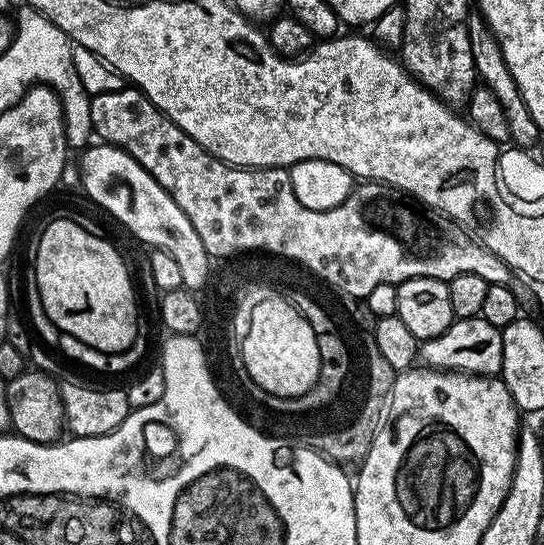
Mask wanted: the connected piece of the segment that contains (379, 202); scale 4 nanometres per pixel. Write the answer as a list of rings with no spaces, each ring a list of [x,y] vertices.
[[[133,85],[123,86],[120,91],[109,91],[108,93],[95,95],[91,98],[90,104],[92,105],[92,125],[94,126],[95,136],[101,142],[111,143],[112,146],[118,147],[121,151],[127,151],[141,167],[148,169],[148,173],[152,173],[152,177],[156,177],[158,184],[171,195],[176,201],[176,205],[180,205],[180,209],[184,209],[184,213],[188,213],[188,221],[192,221],[192,225],[196,225],[196,233],[200,233],[200,241],[204,241],[204,249],[208,249],[211,257],[219,257],[223,251],[231,251],[236,247],[272,247],[278,252],[286,252],[286,255],[297,256],[298,259],[306,260],[310,267],[317,268],[318,271],[322,272],[322,275],[326,275],[328,279],[333,279],[334,283],[340,284],[342,290],[347,291],[348,294],[355,295],[361,301],[365,300],[368,293],[372,293],[372,289],[376,289],[376,285],[381,283],[397,285],[416,277],[432,277],[433,279],[449,281],[449,279],[456,277],[460,273],[476,273],[476,277],[484,277],[484,281],[488,284],[509,284],[511,282],[512,272],[510,265],[502,261],[500,257],[494,256],[481,242],[477,243],[462,228],[465,226],[459,225],[437,211],[427,209],[421,203],[412,199],[411,196],[398,191],[394,187],[385,186],[380,182],[362,181],[355,186],[354,191],[345,201],[340,205],[336,205],[336,209],[328,209],[327,211],[304,209],[304,205],[300,205],[300,201],[296,201],[296,193],[292,193],[290,172],[287,168],[256,167],[251,169],[249,167],[231,167],[229,163],[222,163],[216,156],[208,154],[196,141],[192,141],[192,137],[188,137],[188,133],[184,133],[184,129],[177,127],[163,111],[156,109],[156,105],[152,105],[152,101],[148,101],[146,94]]]

